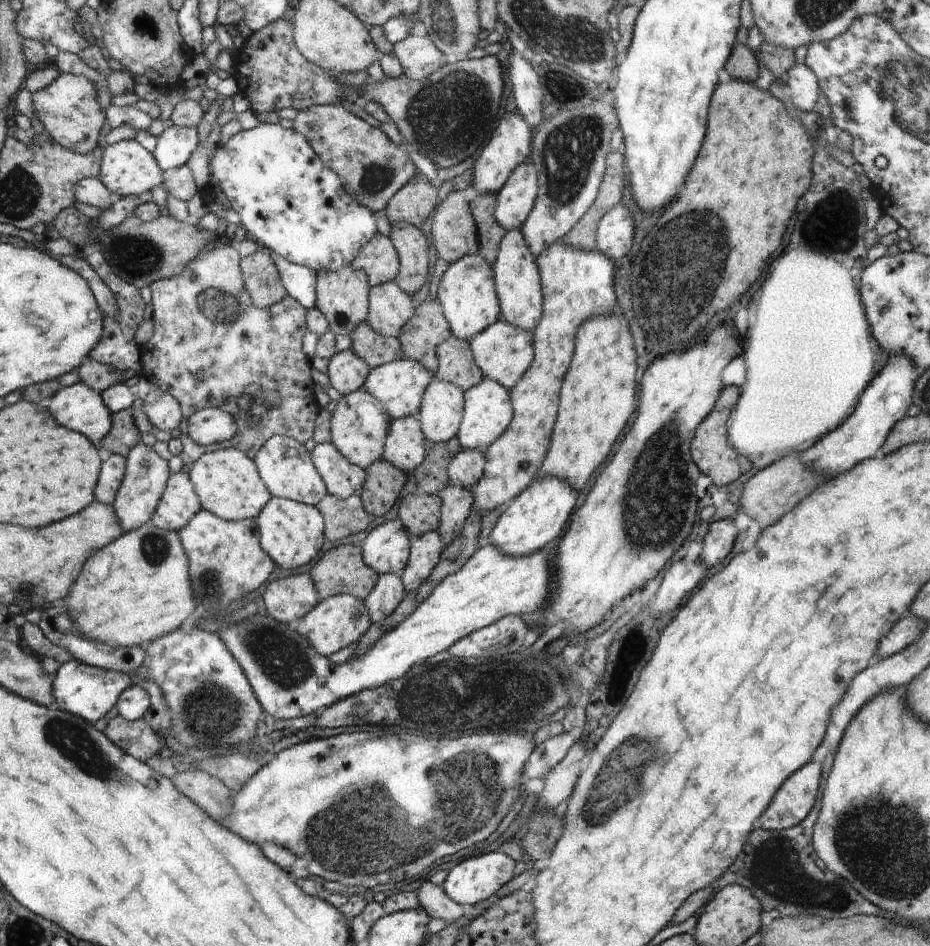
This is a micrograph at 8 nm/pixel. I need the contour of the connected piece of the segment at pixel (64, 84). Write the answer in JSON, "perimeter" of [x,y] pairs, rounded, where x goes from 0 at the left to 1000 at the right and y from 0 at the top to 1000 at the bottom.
{"perimeter":[[[65,77],[55,89],[37,97],[34,107],[48,140],[70,158],[94,164],[108,152],[114,137],[114,119],[108,112],[101,89],[91,80]]]}

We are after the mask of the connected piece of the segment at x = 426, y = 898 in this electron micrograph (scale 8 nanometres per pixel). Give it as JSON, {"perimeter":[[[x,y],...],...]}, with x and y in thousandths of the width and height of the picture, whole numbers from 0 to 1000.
{"perimeter":[[[462,930],[454,933],[447,947],[463,971],[473,970],[482,976],[484,973],[497,970],[503,962],[502,959],[484,951],[474,936],[468,936]]]}

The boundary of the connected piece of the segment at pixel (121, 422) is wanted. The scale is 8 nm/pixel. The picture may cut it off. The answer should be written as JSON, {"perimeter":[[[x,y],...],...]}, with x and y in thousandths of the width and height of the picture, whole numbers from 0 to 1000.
{"perimeter":[[[138,433],[125,434],[123,439],[123,450],[119,457],[108,467],[102,469],[106,476],[112,476],[113,481],[129,481],[135,484],[152,466],[152,458],[144,449],[143,438]]]}

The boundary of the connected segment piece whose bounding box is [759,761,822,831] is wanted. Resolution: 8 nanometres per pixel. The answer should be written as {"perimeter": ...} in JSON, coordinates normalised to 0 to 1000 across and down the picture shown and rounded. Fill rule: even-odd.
{"perimeter":[[[871,804],[851,818],[834,836],[828,852],[816,863],[822,877],[845,877],[860,871],[875,852],[884,808]]]}

